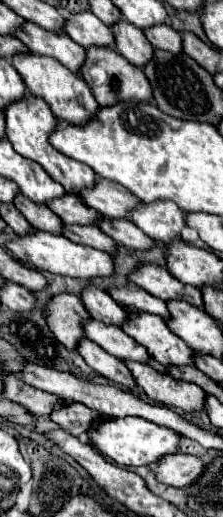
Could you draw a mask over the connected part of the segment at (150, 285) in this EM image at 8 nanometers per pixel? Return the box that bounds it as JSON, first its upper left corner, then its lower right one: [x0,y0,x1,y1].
[129,264,203,308]

